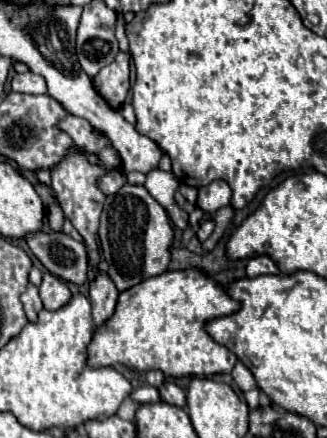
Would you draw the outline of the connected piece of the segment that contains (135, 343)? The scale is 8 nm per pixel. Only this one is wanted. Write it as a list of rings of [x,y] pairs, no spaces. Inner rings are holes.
[[[200,269],[166,271],[138,283],[134,289],[120,293],[114,317],[102,325],[102,333],[94,333],[88,345],[88,365],[124,365],[146,373],[158,369],[168,377],[230,373],[238,357],[224,345],[216,343],[204,325],[216,317],[232,315],[240,309],[228,291]]]

